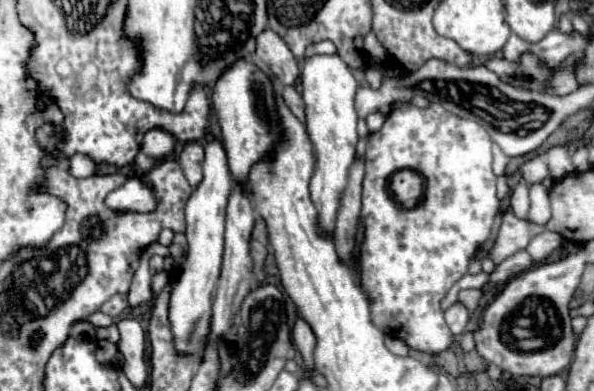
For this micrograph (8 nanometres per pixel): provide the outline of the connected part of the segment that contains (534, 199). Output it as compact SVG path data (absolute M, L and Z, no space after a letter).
M542 182L532 184L530 186L530 212L528 212L528 220L536 222L536 224L546 224L552 216L550 210L550 200L548 200L548 192L544 188Z

